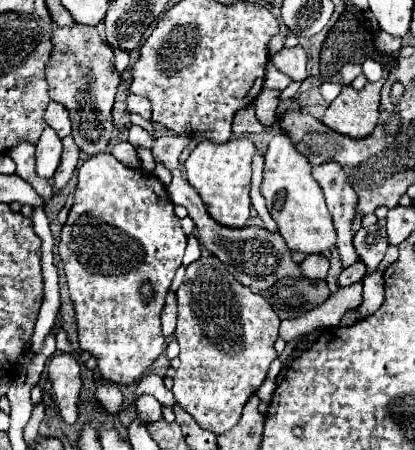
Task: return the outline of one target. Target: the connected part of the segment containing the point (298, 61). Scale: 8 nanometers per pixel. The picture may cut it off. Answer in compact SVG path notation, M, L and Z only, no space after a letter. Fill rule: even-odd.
M302 46L282 48L280 52L272 54L270 62L280 72L284 72L286 76L290 76L296 82L304 82L308 78L308 74L306 74L306 50Z

